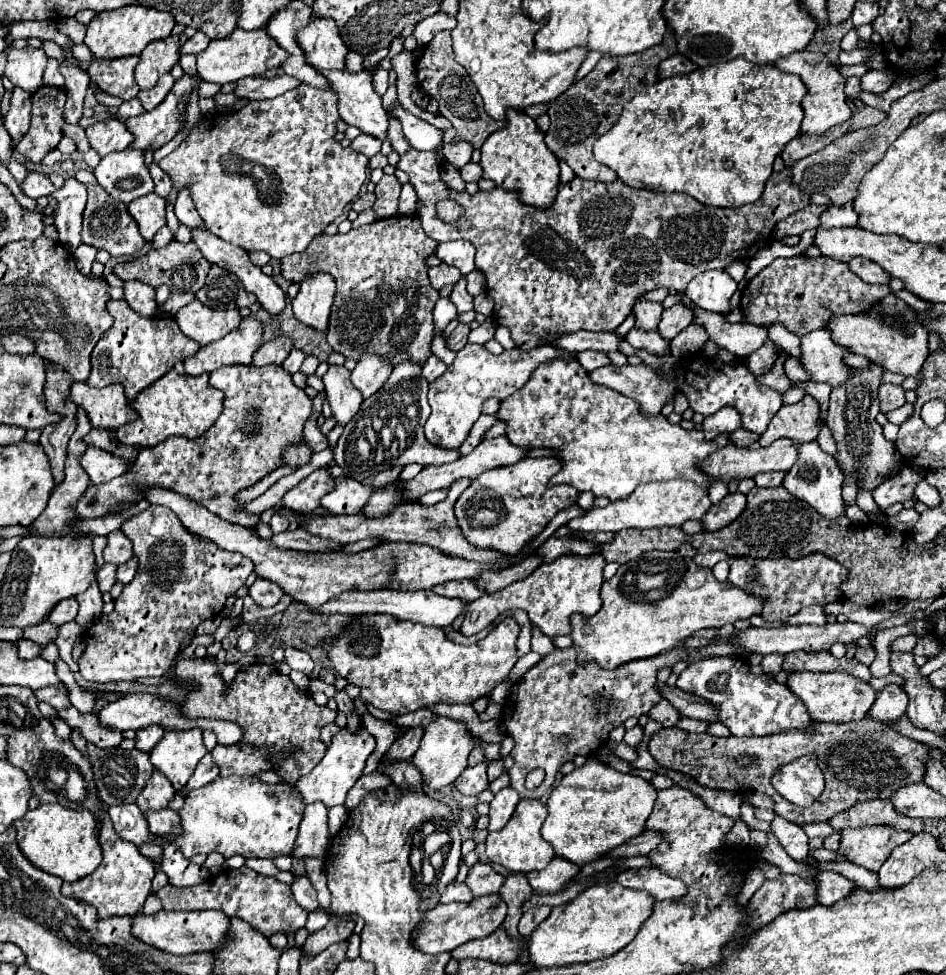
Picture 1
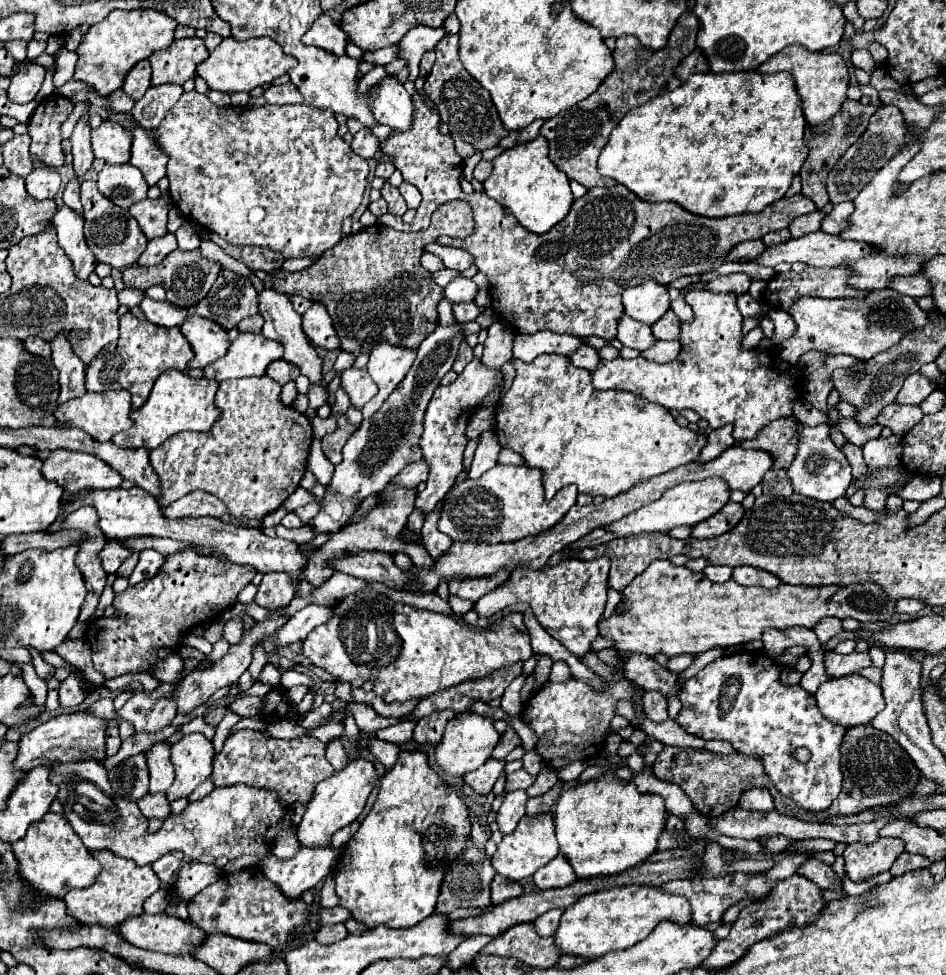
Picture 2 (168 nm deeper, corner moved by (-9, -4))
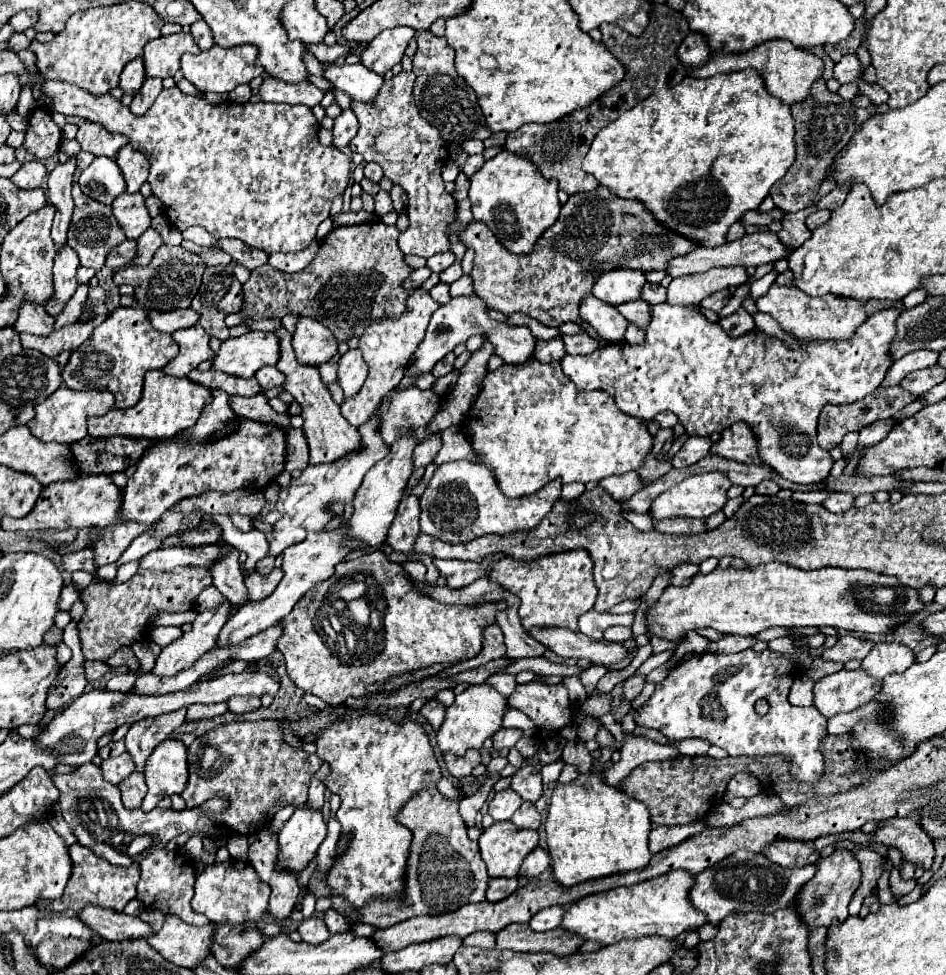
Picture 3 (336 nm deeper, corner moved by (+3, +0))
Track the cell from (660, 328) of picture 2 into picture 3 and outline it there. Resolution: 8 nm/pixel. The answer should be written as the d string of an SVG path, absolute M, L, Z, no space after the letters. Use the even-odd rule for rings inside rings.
M636 299L636 301L626 301L626 305L618 305L616 307L618 313L628 321L628 323L634 323L642 329L646 329L646 325L650 323L650 305L644 301L644 299Z

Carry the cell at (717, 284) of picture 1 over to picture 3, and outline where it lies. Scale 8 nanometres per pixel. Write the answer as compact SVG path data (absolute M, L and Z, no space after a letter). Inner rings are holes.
M654 305L652 319L644 331L644 343L610 343L604 349L588 355L566 355L560 363L564 375L574 381L580 391L608 391L618 409L636 419L650 421L662 411L672 411L688 435L708 437L720 433L736 421L744 421L754 429L758 451L762 461L778 475L792 483L820 483L830 475L832 457L820 449L816 441L818 415L828 403L854 403L860 397L872 393L886 377L894 359L890 355L890 343L896 337L896 319L900 309L880 309L868 317L854 337L848 341L798 341L798 349L790 349L782 339L766 335L762 329L752 329L742 337L728 337L718 323L708 321L692 305Z

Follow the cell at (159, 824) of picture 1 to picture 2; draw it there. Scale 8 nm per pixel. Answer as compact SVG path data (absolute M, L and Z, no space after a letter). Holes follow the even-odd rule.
M148 793L148 795L144 795L144 797L138 801L138 807L140 807L140 811L142 811L142 815L144 815L146 819L166 821L166 819L172 815L170 803L168 803L168 799L166 799L164 793L156 793L156 795Z

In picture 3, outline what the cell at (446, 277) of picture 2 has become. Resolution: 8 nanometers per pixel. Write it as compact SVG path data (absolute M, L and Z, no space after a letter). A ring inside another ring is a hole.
M422 267L422 269L414 269L408 277L408 281L404 283L404 289L418 289L426 279L430 277L430 269Z

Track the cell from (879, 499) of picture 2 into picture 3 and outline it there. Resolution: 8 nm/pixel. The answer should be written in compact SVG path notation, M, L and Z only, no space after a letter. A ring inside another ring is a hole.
M830 493L822 505L832 513L842 513L852 507L852 501L854 501L854 497L848 493Z

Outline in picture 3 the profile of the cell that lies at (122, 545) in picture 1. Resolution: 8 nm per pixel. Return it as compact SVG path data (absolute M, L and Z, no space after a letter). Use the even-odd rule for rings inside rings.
M82 549L78 553L68 553L68 555L62 555L62 565L68 573L74 573L74 571L88 571L88 573L94 573L96 565L94 565L94 551L92 549Z

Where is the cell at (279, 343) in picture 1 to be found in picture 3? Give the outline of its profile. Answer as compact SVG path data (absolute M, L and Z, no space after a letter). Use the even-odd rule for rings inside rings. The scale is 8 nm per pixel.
M264 367L256 373L256 379L260 383L262 389L272 389L272 387L280 387L284 383L284 375L276 369L276 367Z

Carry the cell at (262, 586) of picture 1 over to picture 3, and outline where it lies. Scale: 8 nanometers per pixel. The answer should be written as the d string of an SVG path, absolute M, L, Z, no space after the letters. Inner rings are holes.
M272 569L268 575L260 575L258 571L254 571L252 575L246 577L246 587L250 593L252 601L260 601L264 597L268 597L268 593L272 593L272 589L276 589L276 585L282 579L282 569Z

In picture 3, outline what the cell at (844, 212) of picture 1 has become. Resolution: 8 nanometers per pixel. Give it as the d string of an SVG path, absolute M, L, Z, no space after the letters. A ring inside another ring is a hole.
M818 209L816 213L812 213L812 215L808 215L806 217L806 227L810 229L810 231L814 231L816 227L820 227L820 225L824 225L824 223L828 223L828 219L830 219L830 211L828 209Z

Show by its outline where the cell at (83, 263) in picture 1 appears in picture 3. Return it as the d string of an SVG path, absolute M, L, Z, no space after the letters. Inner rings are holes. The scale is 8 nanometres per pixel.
M88 285L78 287L78 291L72 295L72 299L66 303L62 313L56 317L55 330L59 330L65 325L69 325L78 321L82 313L82 305L88 297Z

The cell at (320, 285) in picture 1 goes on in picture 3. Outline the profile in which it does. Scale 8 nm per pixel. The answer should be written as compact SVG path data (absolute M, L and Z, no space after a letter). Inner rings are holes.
M300 317L296 325L296 333L292 337L292 347L296 353L296 361L300 365L322 365L332 359L338 351L338 341L334 339L332 331L320 321L310 317Z

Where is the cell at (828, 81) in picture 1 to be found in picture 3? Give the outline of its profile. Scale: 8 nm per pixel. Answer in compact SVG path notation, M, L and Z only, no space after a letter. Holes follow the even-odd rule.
M784 39L764 41L764 45L756 45L756 49L750 49L748 53L734 53L734 55L732 53L712 53L704 67L690 67L686 75L704 79L704 77L712 77L714 73L742 71L742 69L748 69L748 67L758 71L760 77L764 79L768 93L774 95L776 99L780 99L786 105L792 105L796 101L806 99L812 83L822 77L822 61L816 55L812 55L804 49L798 49L790 41L784 41Z

